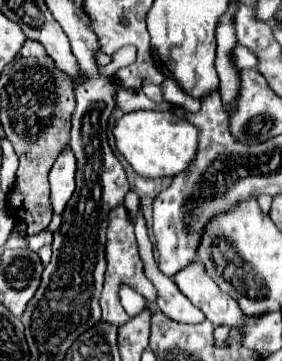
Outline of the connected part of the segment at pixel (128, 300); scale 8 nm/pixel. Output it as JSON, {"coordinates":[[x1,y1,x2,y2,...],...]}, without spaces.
{"coordinates":[[129,284,119,286,119,298,121,298,121,304,123,304,123,308,125,308,125,312,129,316,135,316,135,314,139,314,143,310,139,306,139,294]]}

